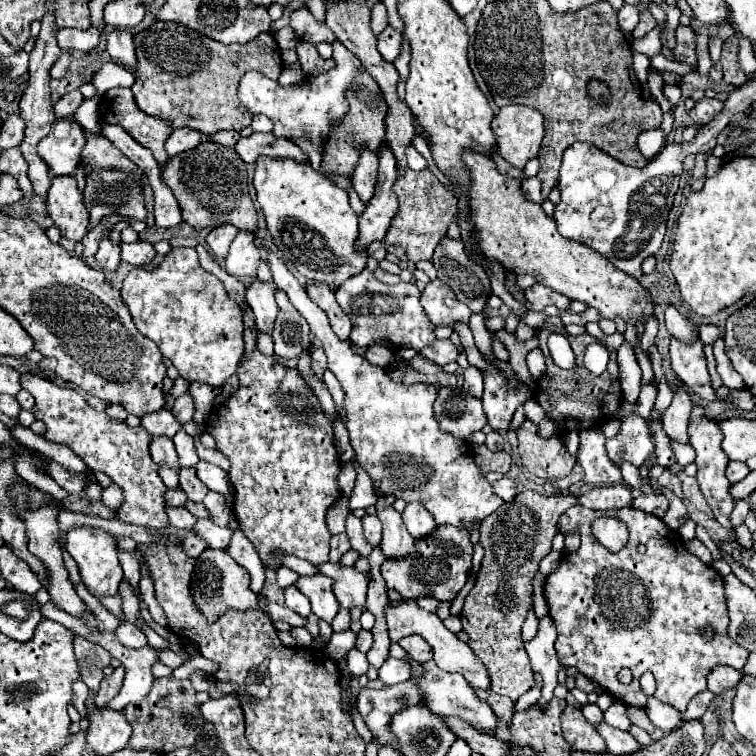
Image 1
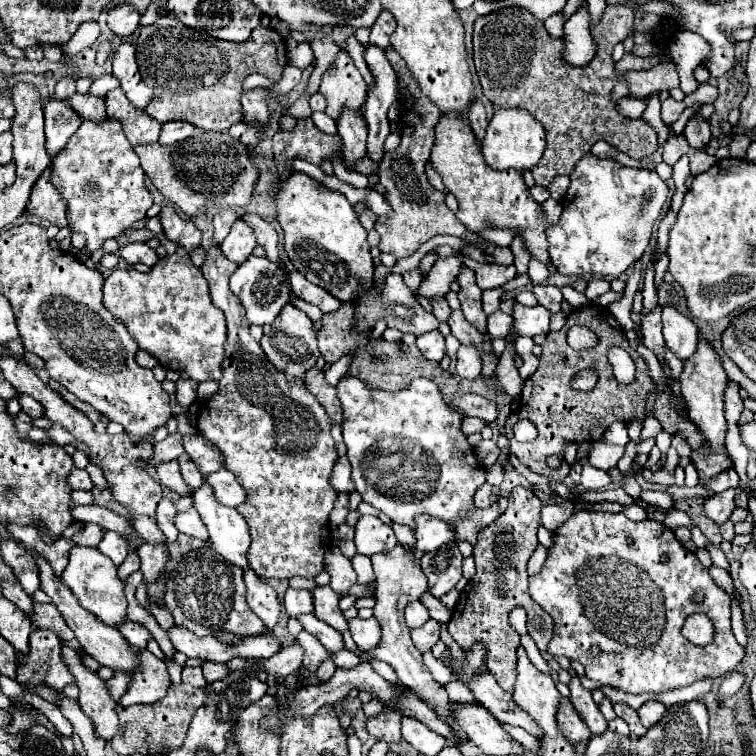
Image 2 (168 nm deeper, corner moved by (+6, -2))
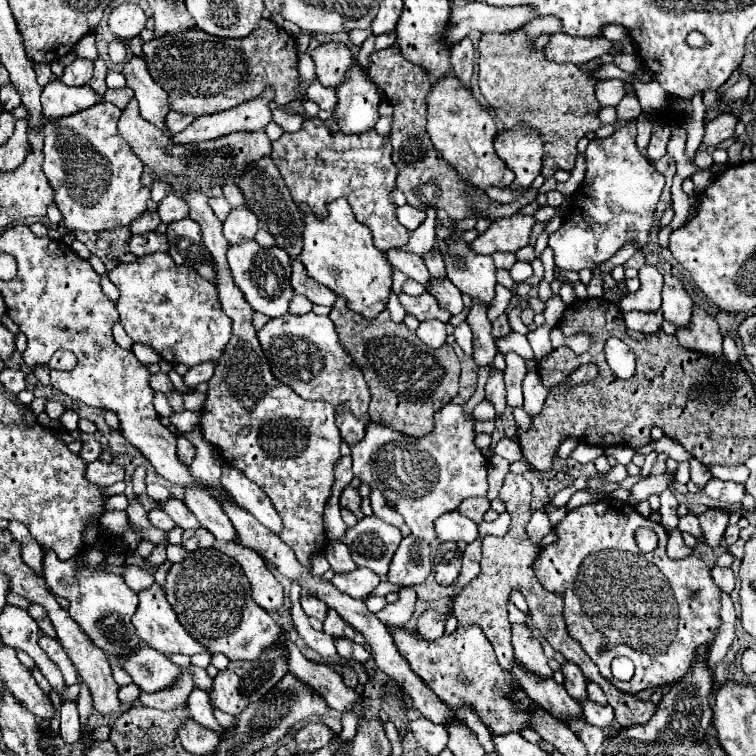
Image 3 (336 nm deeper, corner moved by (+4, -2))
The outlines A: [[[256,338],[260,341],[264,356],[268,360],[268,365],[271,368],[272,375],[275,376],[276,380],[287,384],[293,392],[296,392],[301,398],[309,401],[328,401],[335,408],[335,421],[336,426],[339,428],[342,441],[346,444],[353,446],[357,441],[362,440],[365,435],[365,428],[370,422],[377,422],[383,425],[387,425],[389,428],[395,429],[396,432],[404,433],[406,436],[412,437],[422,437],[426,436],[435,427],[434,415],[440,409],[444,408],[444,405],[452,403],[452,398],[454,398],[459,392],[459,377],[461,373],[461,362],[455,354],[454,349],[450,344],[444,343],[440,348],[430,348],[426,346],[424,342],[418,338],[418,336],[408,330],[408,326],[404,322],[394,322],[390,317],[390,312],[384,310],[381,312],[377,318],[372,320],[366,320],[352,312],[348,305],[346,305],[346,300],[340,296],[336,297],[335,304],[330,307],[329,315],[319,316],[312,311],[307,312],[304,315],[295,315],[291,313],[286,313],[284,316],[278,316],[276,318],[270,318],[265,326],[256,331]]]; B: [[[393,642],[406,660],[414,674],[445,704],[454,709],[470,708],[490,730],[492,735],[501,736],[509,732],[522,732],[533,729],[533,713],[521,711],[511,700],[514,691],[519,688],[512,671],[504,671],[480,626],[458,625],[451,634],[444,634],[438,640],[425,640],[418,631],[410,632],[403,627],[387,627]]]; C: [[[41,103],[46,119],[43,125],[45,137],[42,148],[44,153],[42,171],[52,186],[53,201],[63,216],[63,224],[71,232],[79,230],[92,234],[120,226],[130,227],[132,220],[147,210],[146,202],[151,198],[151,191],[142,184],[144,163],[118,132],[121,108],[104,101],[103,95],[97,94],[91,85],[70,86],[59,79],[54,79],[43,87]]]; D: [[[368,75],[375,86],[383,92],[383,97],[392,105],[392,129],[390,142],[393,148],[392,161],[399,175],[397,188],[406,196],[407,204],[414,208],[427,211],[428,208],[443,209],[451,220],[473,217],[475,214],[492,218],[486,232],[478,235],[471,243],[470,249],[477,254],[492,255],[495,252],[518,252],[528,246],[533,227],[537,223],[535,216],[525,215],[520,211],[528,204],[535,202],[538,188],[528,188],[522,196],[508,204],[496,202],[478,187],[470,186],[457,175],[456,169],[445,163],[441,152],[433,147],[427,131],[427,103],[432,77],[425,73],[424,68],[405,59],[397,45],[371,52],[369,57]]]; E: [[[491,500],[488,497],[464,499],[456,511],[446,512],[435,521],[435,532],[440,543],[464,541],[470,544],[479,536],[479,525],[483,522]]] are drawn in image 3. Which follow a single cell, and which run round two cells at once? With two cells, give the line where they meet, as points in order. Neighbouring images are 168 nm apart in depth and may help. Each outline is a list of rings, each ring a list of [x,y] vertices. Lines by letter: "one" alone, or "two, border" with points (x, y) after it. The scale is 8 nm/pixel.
A: two, border (329, 315), (339, 342), (353, 359), (367, 383), (370, 395), (368, 414), (371, 421)
B: one
C: two, border (104, 101), (72, 112), (69, 115), (46, 120)
D: two, border (519, 212), (505, 216), (492, 219)
E: two, border (457, 511), (468, 517), (479, 524)

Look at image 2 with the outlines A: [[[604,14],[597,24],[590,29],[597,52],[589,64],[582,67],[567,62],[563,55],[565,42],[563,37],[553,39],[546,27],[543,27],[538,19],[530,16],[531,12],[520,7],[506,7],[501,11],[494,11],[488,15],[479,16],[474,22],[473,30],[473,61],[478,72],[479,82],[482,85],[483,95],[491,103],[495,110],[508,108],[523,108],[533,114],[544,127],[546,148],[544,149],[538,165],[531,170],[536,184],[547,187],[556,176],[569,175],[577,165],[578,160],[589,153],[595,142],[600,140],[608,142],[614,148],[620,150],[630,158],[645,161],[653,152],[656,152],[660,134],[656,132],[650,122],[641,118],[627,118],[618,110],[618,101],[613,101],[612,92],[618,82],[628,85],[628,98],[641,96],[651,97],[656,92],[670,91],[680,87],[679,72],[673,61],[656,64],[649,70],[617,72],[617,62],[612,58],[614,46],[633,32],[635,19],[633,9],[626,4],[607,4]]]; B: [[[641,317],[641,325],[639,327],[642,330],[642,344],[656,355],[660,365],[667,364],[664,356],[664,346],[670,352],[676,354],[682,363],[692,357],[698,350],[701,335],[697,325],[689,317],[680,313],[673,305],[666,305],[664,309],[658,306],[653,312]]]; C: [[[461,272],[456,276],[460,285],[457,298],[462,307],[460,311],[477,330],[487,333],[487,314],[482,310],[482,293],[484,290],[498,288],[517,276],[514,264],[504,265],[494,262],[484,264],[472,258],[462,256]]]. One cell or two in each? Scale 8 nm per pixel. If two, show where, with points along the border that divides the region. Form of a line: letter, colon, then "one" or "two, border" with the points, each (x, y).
A: one
B: two, border (662, 308), (660, 321), (665, 345)
C: two, border (463, 265), (465, 264), (475, 273), (476, 283), (483, 290)

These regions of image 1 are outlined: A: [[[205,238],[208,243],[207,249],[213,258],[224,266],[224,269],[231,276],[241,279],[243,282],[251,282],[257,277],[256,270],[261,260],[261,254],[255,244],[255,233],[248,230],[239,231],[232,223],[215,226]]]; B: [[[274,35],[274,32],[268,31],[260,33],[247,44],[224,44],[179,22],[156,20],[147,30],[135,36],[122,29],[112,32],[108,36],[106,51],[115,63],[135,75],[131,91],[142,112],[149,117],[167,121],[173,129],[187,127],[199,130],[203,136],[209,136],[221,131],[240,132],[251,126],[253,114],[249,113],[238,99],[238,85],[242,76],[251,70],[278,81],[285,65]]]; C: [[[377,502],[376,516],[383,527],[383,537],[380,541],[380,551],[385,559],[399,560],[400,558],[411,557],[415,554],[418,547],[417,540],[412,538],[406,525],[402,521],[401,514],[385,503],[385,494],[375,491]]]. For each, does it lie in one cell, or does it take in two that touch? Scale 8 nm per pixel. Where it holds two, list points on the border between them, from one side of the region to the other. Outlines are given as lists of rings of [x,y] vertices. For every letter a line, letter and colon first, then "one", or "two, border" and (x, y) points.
A: two, border (239, 231), (229, 243), (223, 265)
B: two, border (133, 36), (136, 57), (135, 74)
C: one

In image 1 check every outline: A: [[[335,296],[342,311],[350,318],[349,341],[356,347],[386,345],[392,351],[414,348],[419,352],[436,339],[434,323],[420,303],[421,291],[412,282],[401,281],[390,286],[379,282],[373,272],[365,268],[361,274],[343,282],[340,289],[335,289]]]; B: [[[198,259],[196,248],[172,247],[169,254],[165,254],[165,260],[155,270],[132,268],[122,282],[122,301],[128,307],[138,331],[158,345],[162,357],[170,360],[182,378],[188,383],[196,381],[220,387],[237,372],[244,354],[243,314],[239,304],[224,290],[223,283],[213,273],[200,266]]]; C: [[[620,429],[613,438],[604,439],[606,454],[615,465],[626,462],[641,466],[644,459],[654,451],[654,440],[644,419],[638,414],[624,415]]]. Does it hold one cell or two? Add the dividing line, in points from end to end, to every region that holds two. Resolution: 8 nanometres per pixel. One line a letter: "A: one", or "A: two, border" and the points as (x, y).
A: one
B: one
C: one

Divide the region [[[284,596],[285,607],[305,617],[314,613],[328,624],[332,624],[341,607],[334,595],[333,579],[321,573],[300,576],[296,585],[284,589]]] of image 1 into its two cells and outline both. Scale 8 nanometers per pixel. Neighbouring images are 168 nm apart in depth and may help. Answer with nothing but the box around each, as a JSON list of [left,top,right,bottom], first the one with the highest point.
[[296,573,341,624],[284,585,313,617]]

